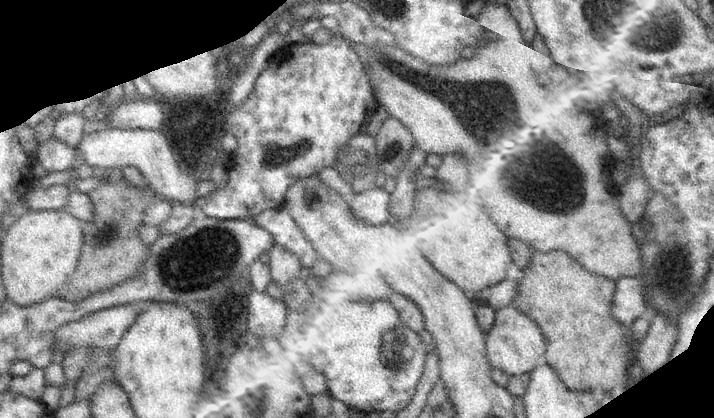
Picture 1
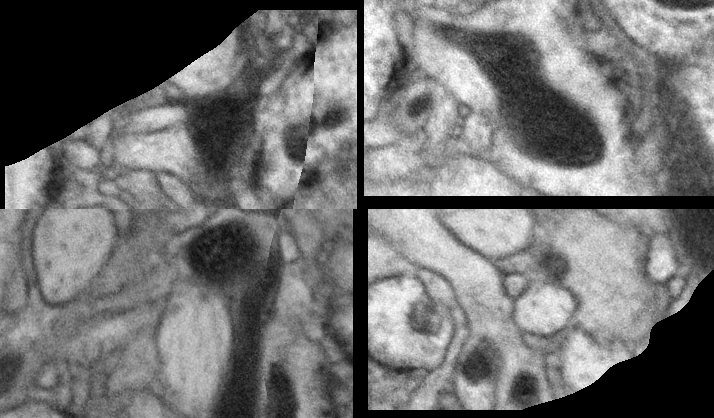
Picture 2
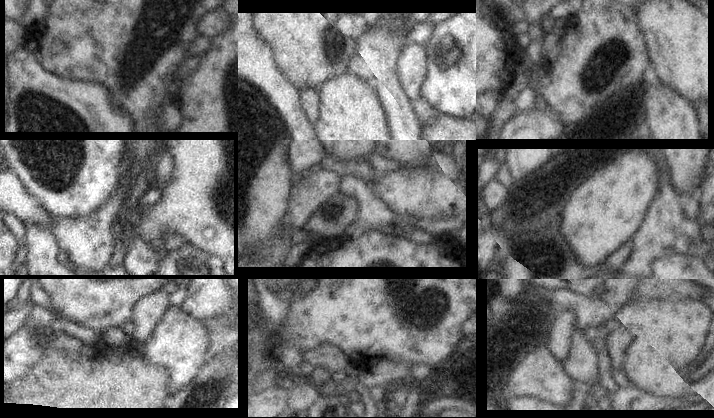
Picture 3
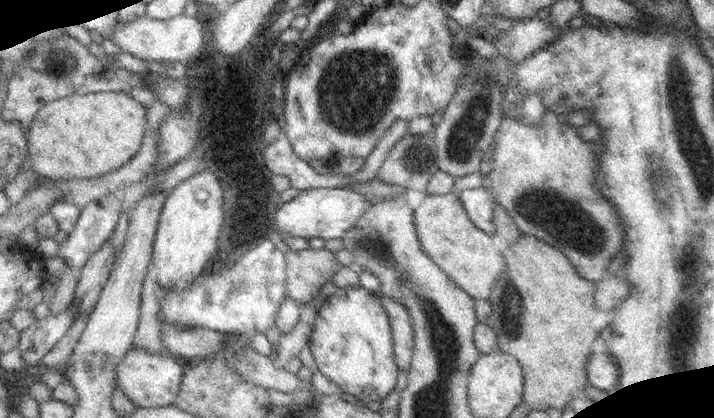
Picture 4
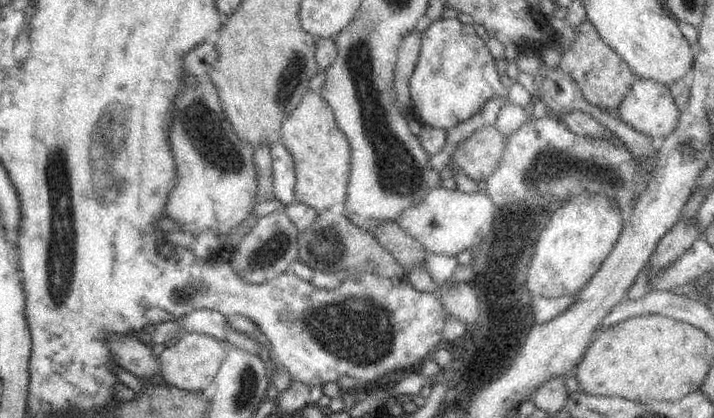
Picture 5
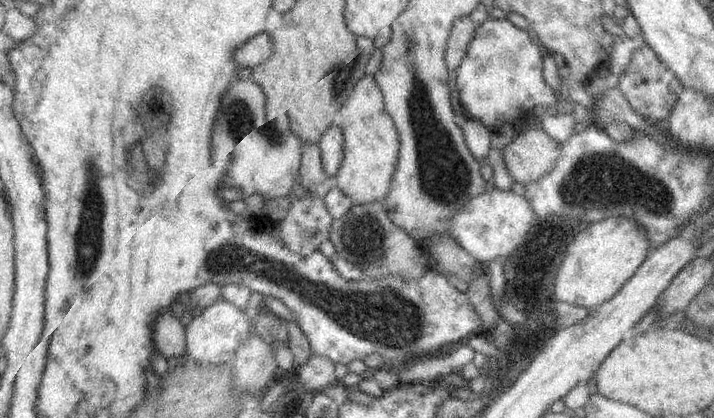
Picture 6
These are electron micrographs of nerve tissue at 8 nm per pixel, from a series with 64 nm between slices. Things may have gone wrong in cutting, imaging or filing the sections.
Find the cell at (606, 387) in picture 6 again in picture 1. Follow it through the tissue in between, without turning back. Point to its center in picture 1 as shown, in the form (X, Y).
(41, 248)

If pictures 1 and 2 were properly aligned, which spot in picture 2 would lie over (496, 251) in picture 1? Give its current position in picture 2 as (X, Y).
(523, 215)

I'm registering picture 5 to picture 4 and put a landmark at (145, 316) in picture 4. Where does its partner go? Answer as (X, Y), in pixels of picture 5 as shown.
(639, 174)

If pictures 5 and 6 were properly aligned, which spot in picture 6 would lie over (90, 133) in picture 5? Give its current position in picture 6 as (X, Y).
(124, 121)

